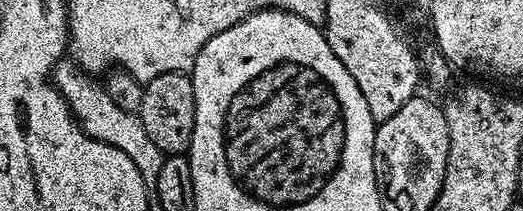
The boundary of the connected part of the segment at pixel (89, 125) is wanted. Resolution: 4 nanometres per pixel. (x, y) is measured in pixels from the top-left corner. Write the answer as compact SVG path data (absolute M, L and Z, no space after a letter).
M62 58L58 61L50 79L68 103L72 117L79 122L81 130L98 142L106 142L122 150L122 154L126 154L126 158L130 158L130 162L138 166L138 174L142 174L142 182L145 186L150 190L155 189L158 170L162 170L165 154L162 150L158 150L158 146L154 146L154 141L150 139L150 134L146 134L146 126L142 126L139 115L121 110L110 99L110 94L106 94L103 83L95 75L85 72L71 58Z

